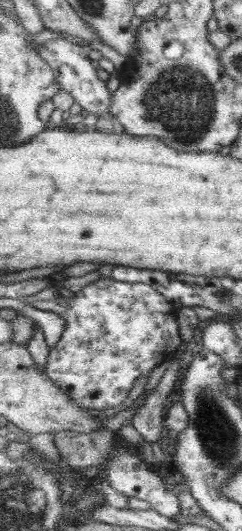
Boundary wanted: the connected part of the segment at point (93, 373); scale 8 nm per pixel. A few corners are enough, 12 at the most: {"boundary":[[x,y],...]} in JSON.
{"boundary":[[104,278],[29,305],[63,318],[48,374],[71,401],[127,402],[181,347],[155,287]]}

